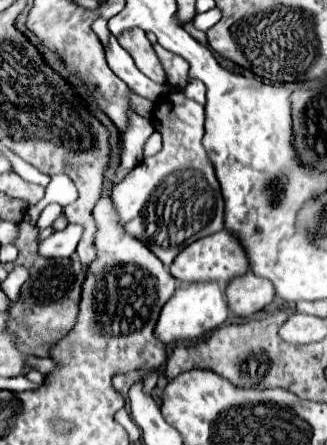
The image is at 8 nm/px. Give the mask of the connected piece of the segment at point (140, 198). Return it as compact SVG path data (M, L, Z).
M170 91L160 101L156 101L152 121L156 129L162 133L164 147L154 157L144 159L122 183L118 183L110 195L114 211L118 213L120 225L124 225L126 233L132 237L144 241L148 249L164 263L168 269L174 261L174 257L188 247L192 241L198 241L200 237L208 237L212 233L218 233L224 229L224 199L220 193L218 179L214 175L214 167L202 147L202 135L204 135L204 107L188 97L184 97L182 91Z

